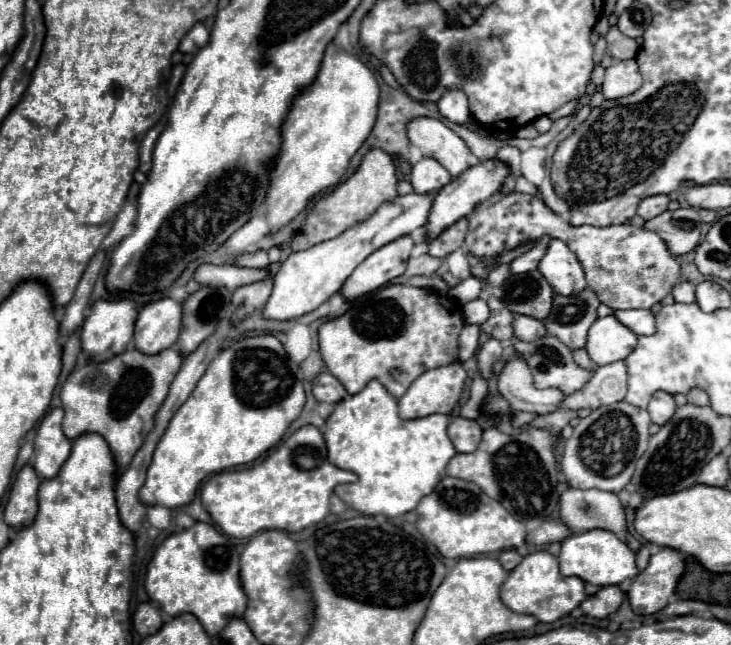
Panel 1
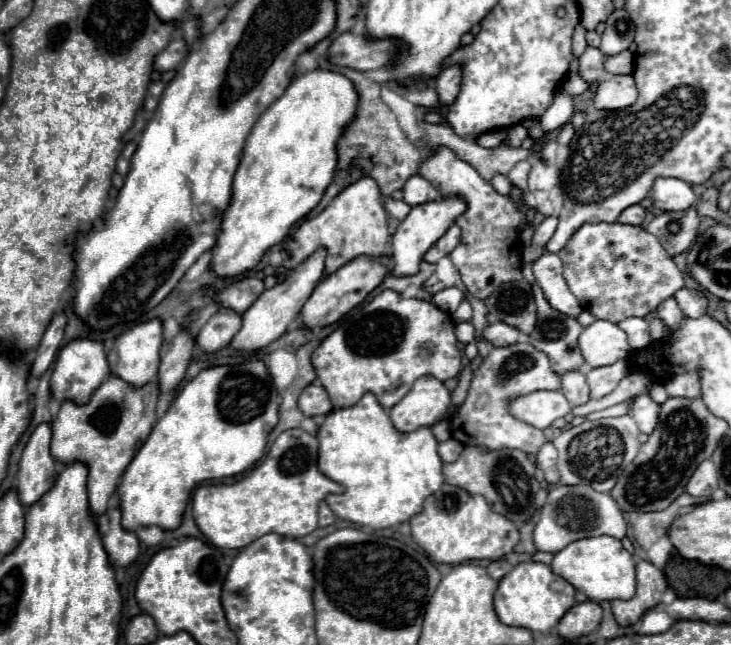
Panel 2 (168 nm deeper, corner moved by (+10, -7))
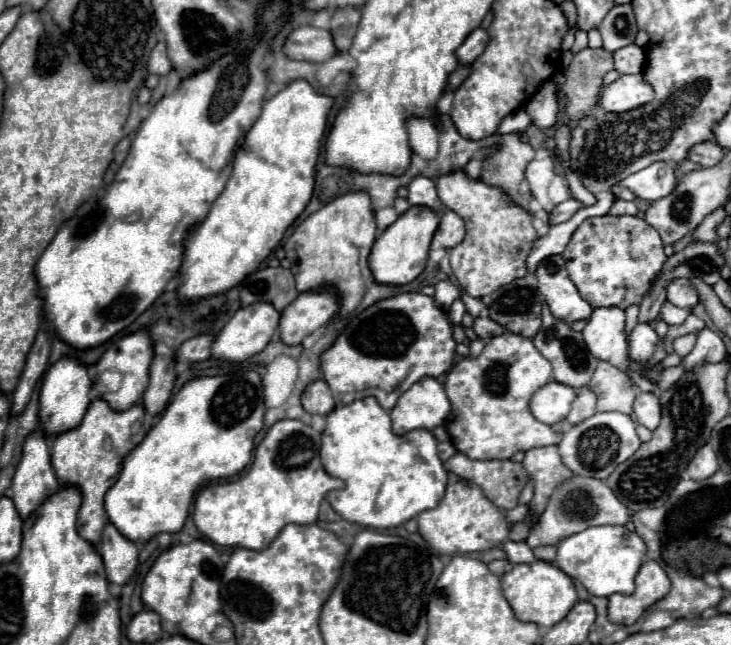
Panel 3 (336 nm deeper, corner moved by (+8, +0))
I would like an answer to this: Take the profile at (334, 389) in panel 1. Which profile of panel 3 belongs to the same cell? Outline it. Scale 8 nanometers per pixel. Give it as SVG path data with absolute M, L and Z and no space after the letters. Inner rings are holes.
M325 380L311 382L301 394L301 404L309 414L321 414L321 416L329 414L335 406L331 390L329 390Z

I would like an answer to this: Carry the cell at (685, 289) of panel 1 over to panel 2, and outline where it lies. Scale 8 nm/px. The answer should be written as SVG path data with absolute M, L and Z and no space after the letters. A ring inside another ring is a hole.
M673 297L665 299L665 301L657 307L657 313L659 313L659 319L661 319L671 331L677 331L679 325L681 325L681 321L685 319L685 315L681 313L681 309L677 307L677 303L675 303Z

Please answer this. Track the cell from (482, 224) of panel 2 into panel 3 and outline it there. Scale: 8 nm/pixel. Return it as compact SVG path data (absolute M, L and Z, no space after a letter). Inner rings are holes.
M465 170L441 174L435 180L435 186L441 202L459 214L467 228L465 240L449 250L451 270L463 290L469 296L483 298L495 292L499 286L523 278L527 274L525 260L533 248L533 242L537 240L531 214L513 202L507 192L481 180L471 180Z

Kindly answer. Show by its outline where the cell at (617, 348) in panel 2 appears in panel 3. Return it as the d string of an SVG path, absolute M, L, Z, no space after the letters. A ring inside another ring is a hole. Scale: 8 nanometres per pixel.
M595 308L583 338L597 360L605 360L619 370L627 368L627 340L625 340L625 312L621 308Z

